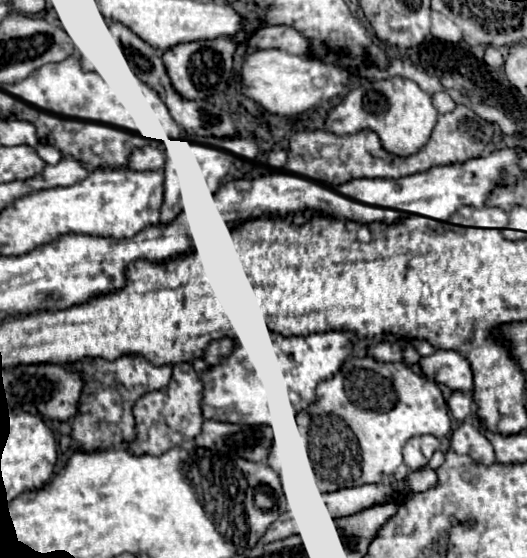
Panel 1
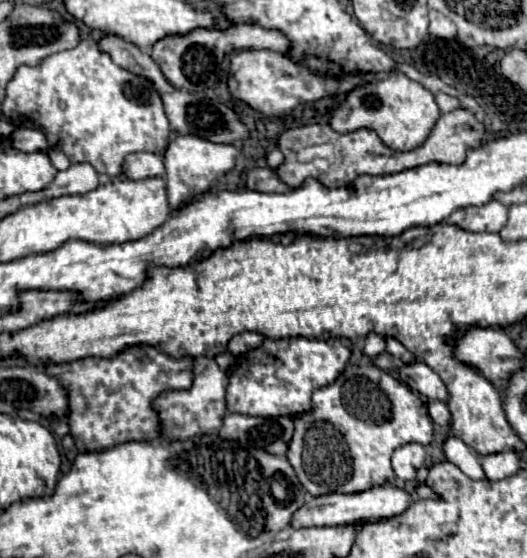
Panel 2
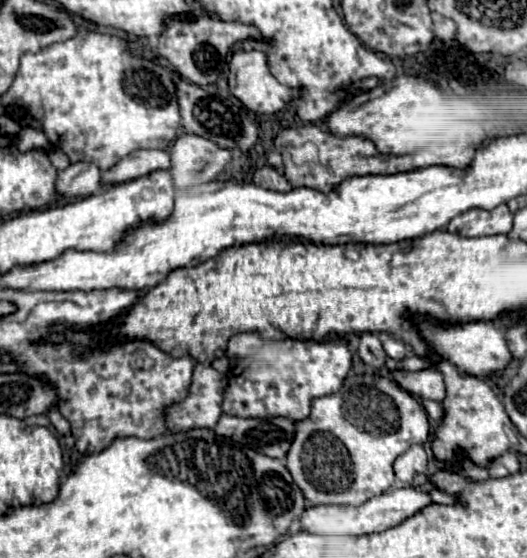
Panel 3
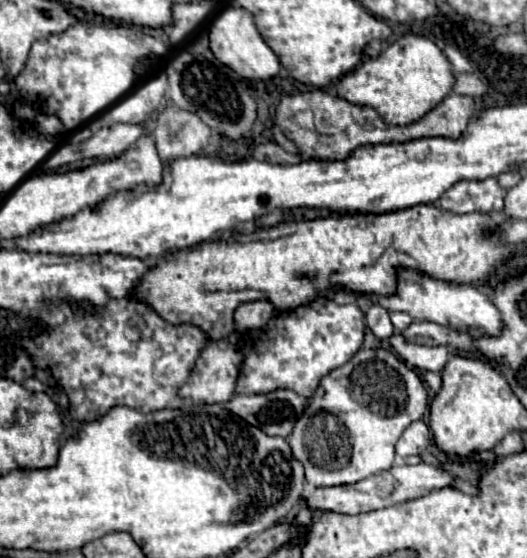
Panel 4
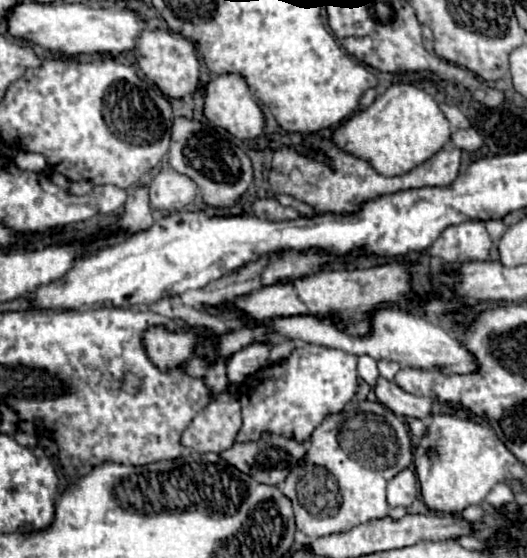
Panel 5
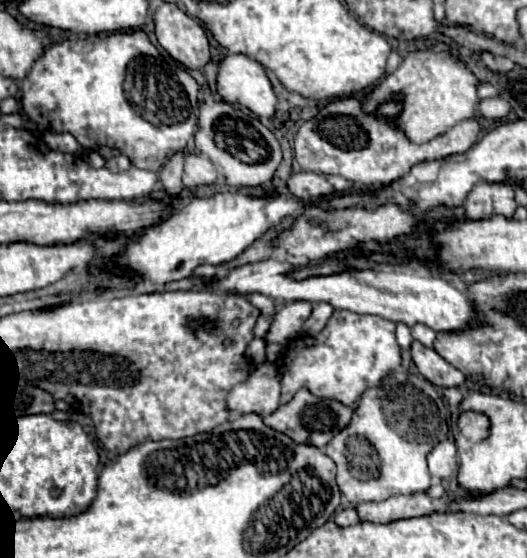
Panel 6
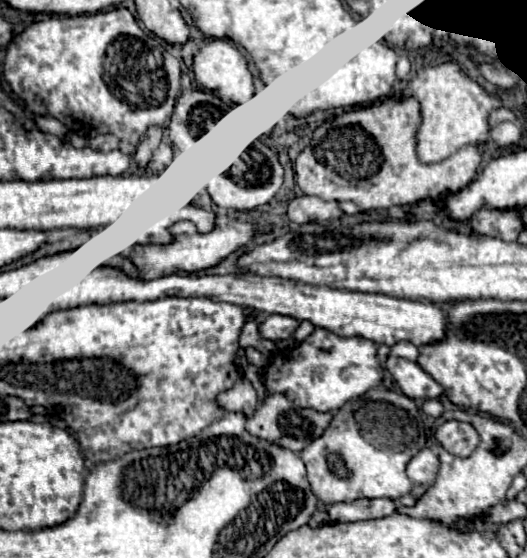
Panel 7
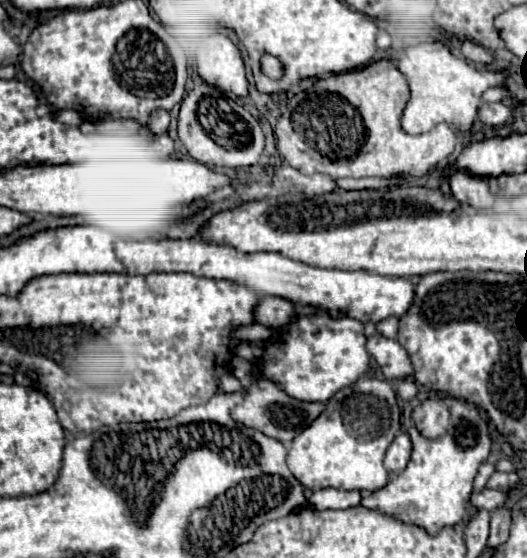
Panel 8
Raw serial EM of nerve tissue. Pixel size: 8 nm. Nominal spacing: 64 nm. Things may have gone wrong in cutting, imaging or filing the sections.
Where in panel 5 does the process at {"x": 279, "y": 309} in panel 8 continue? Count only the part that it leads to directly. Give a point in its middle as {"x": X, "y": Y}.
{"x": 248, "y": 363}

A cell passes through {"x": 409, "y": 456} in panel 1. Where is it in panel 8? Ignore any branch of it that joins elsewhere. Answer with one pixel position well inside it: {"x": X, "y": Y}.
{"x": 397, "y": 459}

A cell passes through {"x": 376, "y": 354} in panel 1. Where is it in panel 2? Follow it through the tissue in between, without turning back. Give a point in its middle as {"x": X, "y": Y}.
{"x": 384, "y": 361}

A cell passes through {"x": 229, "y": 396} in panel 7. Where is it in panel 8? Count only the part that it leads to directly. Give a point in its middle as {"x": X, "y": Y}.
{"x": 227, "y": 383}

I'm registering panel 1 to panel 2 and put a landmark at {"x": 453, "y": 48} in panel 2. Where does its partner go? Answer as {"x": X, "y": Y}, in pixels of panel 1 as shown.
{"x": 458, "y": 50}

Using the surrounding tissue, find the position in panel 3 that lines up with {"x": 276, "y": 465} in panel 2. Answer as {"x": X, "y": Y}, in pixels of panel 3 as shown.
{"x": 268, "y": 468}

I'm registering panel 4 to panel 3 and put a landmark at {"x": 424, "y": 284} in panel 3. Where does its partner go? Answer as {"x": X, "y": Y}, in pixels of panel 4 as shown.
{"x": 424, "y": 257}

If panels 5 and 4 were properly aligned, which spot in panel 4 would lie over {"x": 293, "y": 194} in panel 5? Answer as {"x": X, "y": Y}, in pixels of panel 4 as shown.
{"x": 302, "y": 141}

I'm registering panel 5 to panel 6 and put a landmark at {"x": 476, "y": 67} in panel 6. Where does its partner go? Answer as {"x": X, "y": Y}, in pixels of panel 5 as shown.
{"x": 460, "y": 101}

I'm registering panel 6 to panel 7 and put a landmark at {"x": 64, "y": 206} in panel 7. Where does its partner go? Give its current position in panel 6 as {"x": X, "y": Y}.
{"x": 85, "y": 223}

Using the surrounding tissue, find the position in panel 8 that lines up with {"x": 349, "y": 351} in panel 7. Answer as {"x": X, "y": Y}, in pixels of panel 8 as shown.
{"x": 335, "y": 337}

